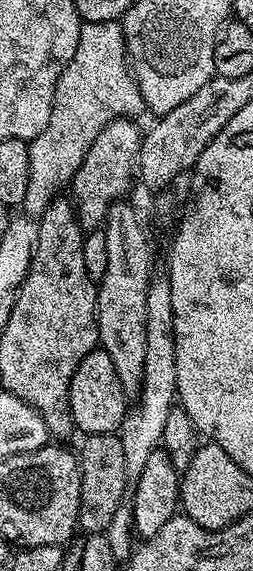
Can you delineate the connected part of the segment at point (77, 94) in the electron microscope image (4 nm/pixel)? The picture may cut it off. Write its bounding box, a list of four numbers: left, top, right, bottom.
[22,22,145,218]

